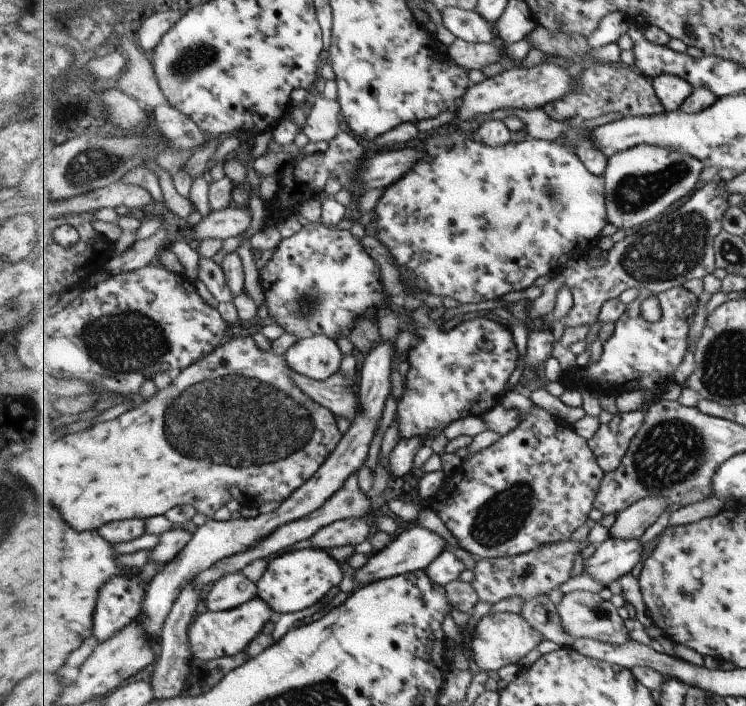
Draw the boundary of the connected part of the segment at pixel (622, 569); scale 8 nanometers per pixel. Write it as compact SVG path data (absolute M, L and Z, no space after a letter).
M609 537L596 546L588 560L584 560L582 573L606 587L633 572L633 568L641 562L644 562L641 540L615 540Z

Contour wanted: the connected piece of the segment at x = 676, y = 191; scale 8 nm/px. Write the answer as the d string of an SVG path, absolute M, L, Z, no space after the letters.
M639 144L614 154L608 163L608 169L603 175L608 222L622 230L633 226L641 227L663 216L673 208L673 204L683 200L683 196L689 196L699 188L701 173L705 170L705 162L693 158L693 154L649 144Z

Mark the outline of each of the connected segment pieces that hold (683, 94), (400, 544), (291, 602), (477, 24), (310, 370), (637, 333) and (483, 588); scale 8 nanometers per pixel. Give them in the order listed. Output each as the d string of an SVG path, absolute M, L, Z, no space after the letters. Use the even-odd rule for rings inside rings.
M663 74L654 78L652 83L657 89L657 96L669 112L680 110L681 105L694 91L693 86L687 80L672 74Z
M413 525L402 533L397 534L394 541L381 552L375 553L367 563L355 570L353 579L361 586L373 584L389 577L401 576L426 570L434 560L445 551L447 542L443 536L437 532L424 528L423 526Z
M309 547L294 550L272 558L269 566L259 580L258 596L261 596L277 614L301 612L321 602L325 594L333 587L339 586L343 580L343 570L339 562L323 549Z
M448 7L441 11L444 26L456 37L470 43L498 42L495 26L477 11Z
M329 336L298 340L287 352L289 366L309 378L324 381L340 371L343 352Z
M675 287L671 290L653 294L650 290L641 290L639 298L627 305L625 314L614 324L613 334L603 345L602 355L597 362L588 363L586 367L571 368L564 377L565 389L567 387L591 388L604 396L618 396L631 390L647 390L655 392L658 400L669 382L675 381L677 368L684 361L689 349L689 330L692 326L691 318L695 318L700 297L695 296L687 288ZM657 296L661 300L663 318L659 322L649 322L641 316L641 298Z
M561 542L561 544L549 544L541 546L539 550L532 550L527 554L508 556L494 559L480 559L474 568L474 579L472 581L479 601L497 604L501 600L507 600L511 596L519 596L523 602L529 602L531 598L537 598L541 594L549 595L555 588L561 588L565 582L573 576L573 564L575 558L583 552L583 548L589 542Z

